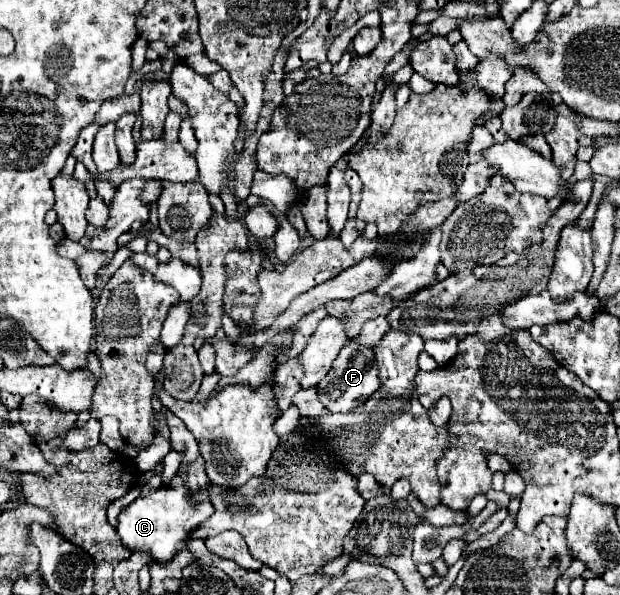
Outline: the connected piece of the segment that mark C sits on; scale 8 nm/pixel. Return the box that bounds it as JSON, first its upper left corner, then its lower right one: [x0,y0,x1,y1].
[118,456,212,563]

